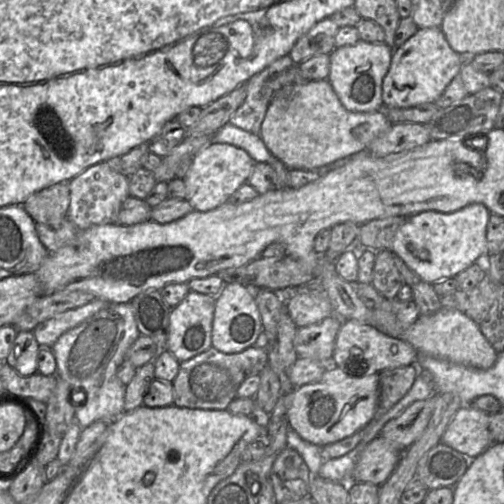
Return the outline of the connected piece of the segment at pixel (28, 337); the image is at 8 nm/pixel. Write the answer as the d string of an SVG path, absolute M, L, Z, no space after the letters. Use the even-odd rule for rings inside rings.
M21 331L10 348L5 362L21 376L37 373L37 357L40 345L32 331Z

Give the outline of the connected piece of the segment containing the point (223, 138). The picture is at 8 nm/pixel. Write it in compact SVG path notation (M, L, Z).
M230 123L225 124L212 138L211 143L227 143L245 150L255 163L272 164L278 160L267 149L260 135L242 130Z

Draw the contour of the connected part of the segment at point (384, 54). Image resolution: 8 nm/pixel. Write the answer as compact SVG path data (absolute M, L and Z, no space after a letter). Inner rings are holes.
M361 39L353 44L335 48L330 53L328 82L342 105L349 111L373 112L384 109L382 82L387 74L393 48L383 43L370 43Z

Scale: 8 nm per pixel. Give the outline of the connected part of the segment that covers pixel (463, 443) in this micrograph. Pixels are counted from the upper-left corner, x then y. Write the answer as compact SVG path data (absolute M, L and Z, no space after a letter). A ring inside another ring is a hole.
M462 405L446 427L441 442L462 453L468 459L476 458L494 443L489 430L489 414L471 405Z

